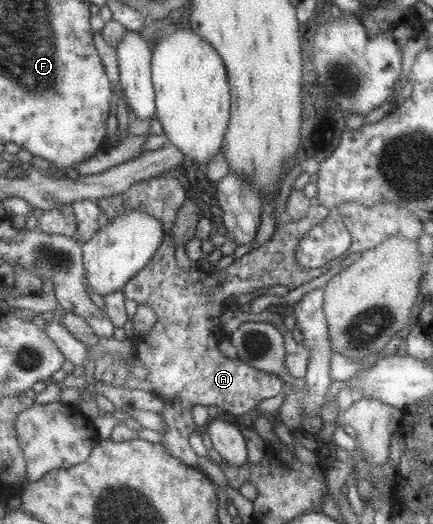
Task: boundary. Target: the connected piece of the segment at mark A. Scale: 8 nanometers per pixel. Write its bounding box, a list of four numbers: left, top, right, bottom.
[122,202,328,467]

